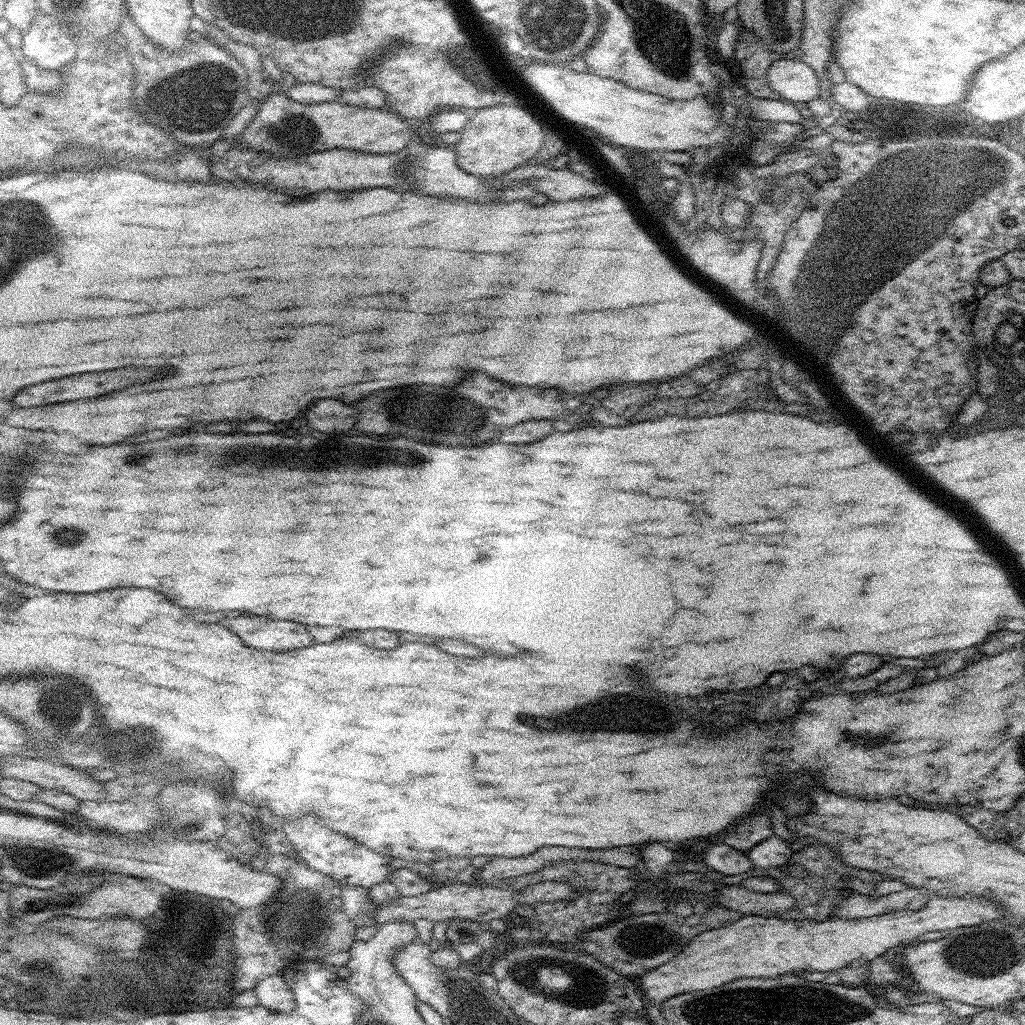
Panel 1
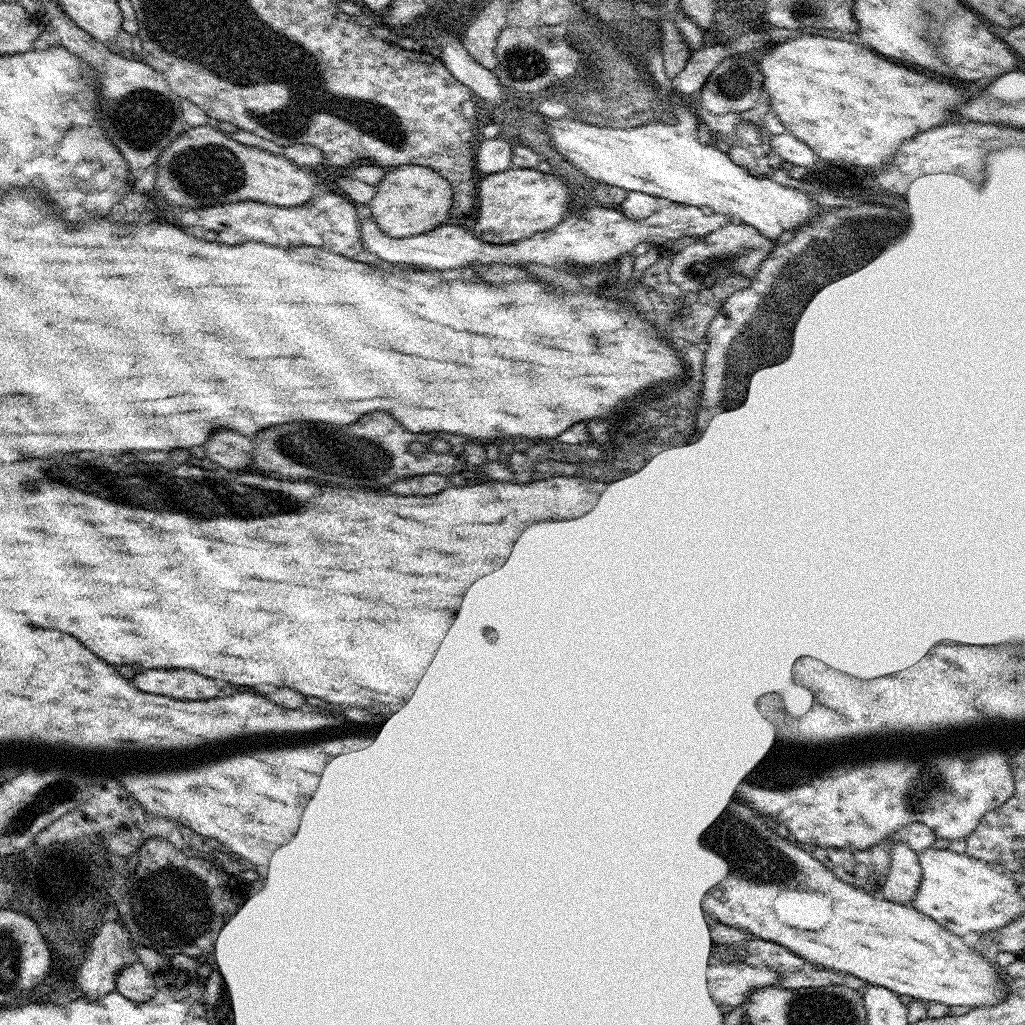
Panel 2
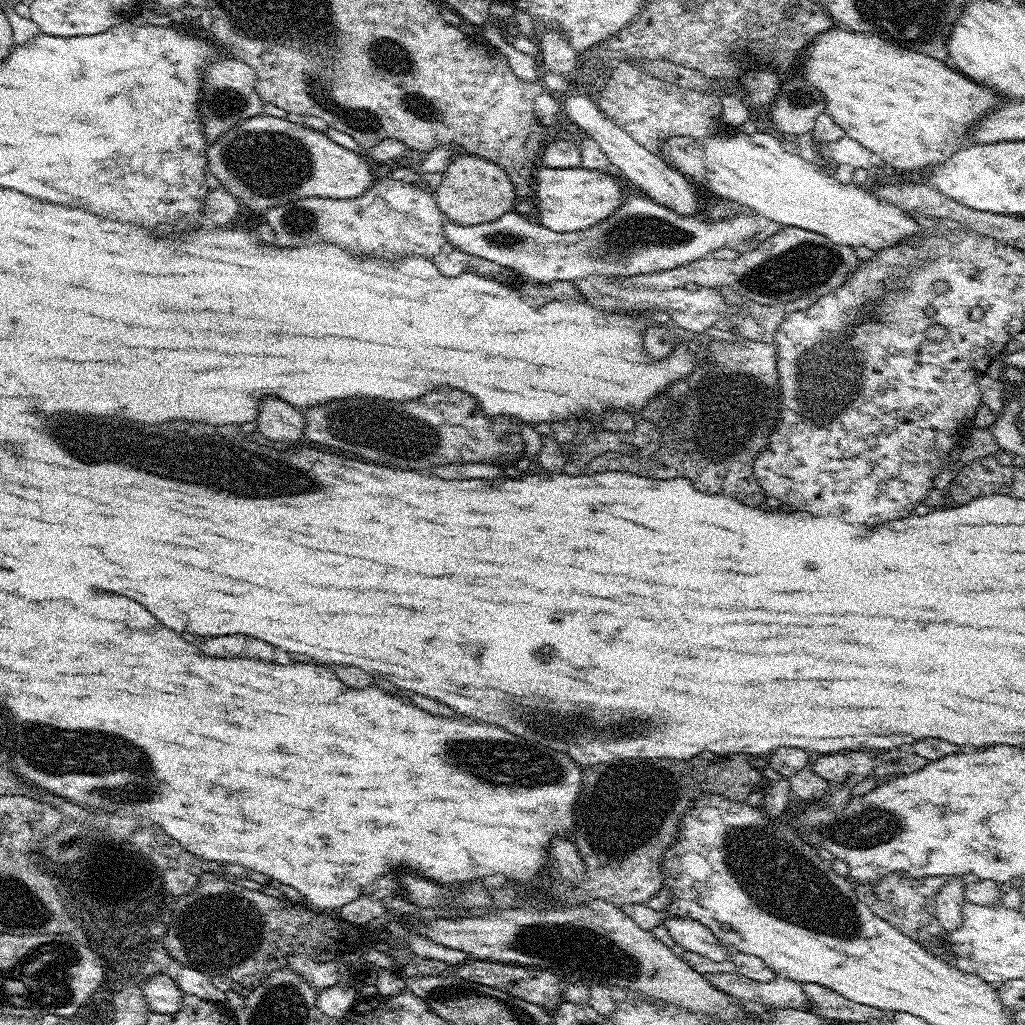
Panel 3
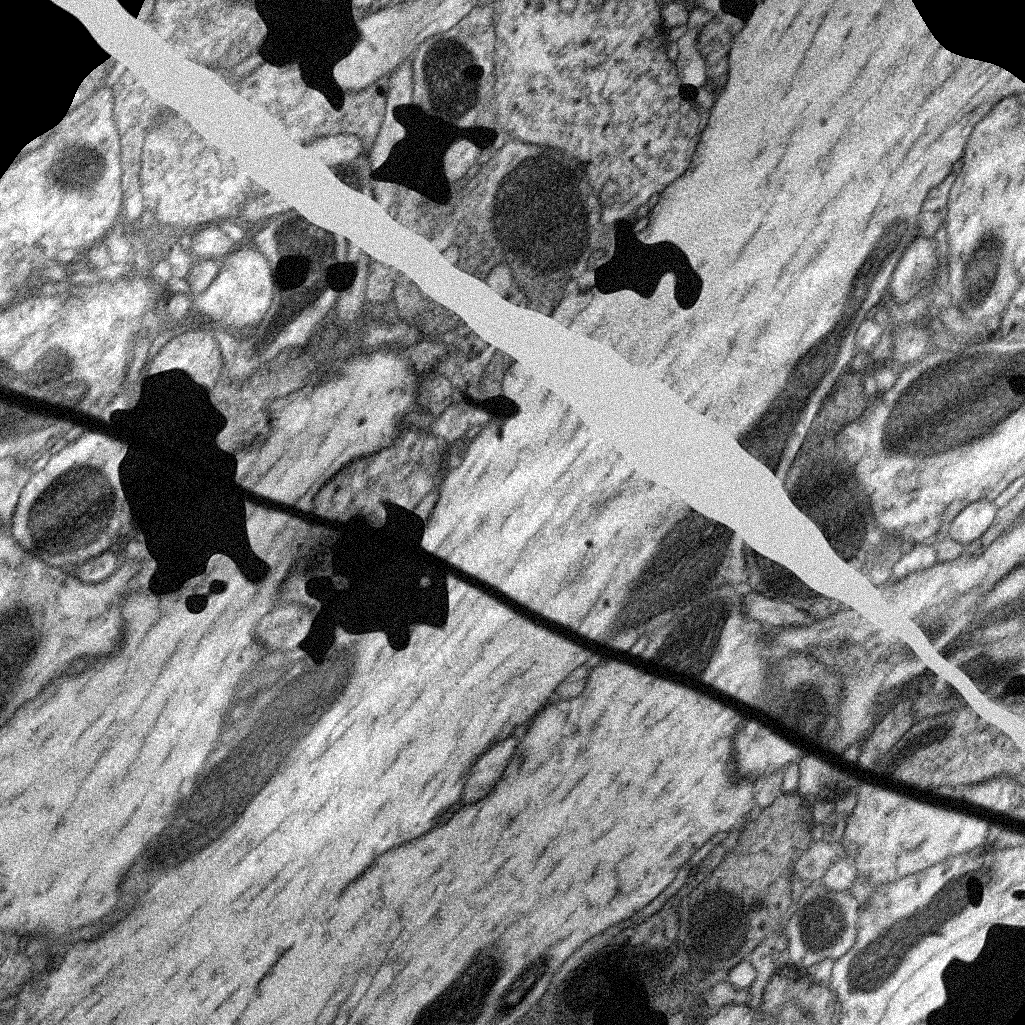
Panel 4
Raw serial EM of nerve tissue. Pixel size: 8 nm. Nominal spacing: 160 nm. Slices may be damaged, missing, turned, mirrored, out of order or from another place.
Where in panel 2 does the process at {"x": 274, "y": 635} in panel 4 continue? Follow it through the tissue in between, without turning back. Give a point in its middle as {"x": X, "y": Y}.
{"x": 227, "y": 448}

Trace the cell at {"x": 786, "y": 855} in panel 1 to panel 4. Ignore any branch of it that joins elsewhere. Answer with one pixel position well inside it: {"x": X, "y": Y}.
{"x": 972, "y": 521}

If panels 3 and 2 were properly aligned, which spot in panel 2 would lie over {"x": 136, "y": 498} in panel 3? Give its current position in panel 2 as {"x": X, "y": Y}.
{"x": 77, "y": 529}

